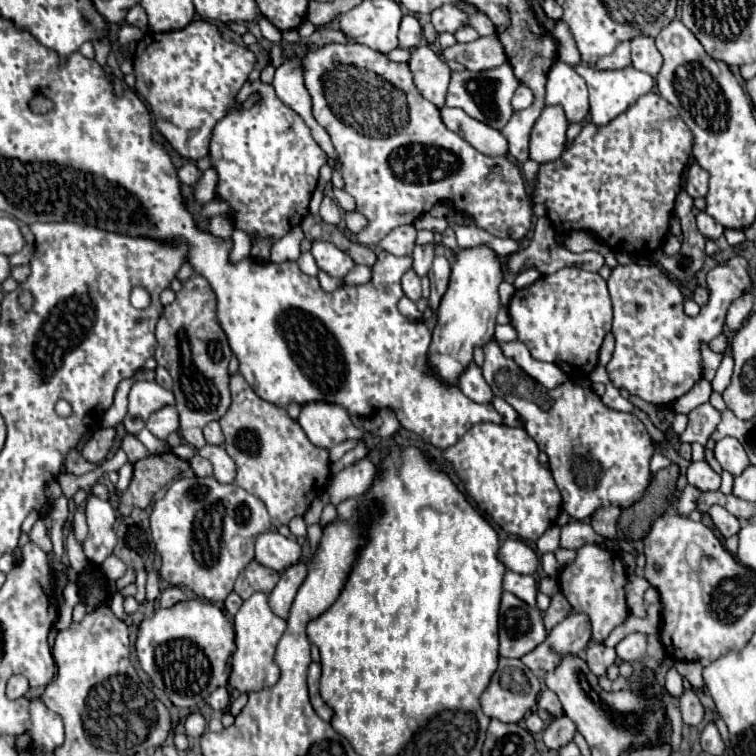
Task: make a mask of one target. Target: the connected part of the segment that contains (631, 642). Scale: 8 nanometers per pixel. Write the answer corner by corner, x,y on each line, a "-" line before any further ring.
632,633
632,635
624,637
616,645
616,653
622,661
642,663
646,657
646,635
644,633

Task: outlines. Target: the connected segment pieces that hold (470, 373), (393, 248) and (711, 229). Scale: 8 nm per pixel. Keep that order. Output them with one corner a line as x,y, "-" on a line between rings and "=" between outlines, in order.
472,363
472,365
460,375
458,387
460,387
460,391
462,391
466,397
470,397
470,399
476,401
476,403
490,403
492,397
494,397
490,385
486,385
486,381
484,381
484,377
482,377
482,371
480,371
480,367
478,367
476,363
=
402,225
384,237
380,241
380,247
392,255
412,255
414,243
416,243
414,225
=
704,211
696,215
696,223
698,223
698,231
706,237
706,239
712,239
716,241
722,233
724,233
724,227
720,223
716,223
710,215
706,215

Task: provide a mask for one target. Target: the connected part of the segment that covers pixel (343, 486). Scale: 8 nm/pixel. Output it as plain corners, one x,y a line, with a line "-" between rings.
362,459
354,465
342,469
334,477
332,485
328,487
330,501
334,505
338,505
340,501
344,501
348,497
364,497
366,491
372,487
376,475
378,475
378,467
370,459

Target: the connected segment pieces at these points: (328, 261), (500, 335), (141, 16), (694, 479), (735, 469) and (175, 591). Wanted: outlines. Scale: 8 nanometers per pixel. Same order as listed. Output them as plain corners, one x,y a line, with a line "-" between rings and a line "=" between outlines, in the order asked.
314,241
310,253
314,255
318,269
326,271
336,279
344,279
346,273
354,267
354,261
346,253
342,253
336,245
330,245
326,241
=
496,325
496,339
498,341
514,341
516,329
512,325
=
140,5
132,7
132,9
128,11
128,15
126,15
124,23
128,23
128,25
138,25
140,29
144,29
144,27
146,27
146,23
148,23
148,19
146,19
146,11
144,11
=
690,463
688,467
688,483
698,491
718,491
720,489
720,475
712,471
708,463
=
734,437
720,439
716,443
716,447
714,447
714,457
722,465
722,469
726,469
728,473
732,473
734,477
738,473
742,473
750,465
746,451
742,449
740,441
734,439
=
168,587
162,595
160,595
160,607
172,607
180,601
186,601
186,595
182,589
178,587

